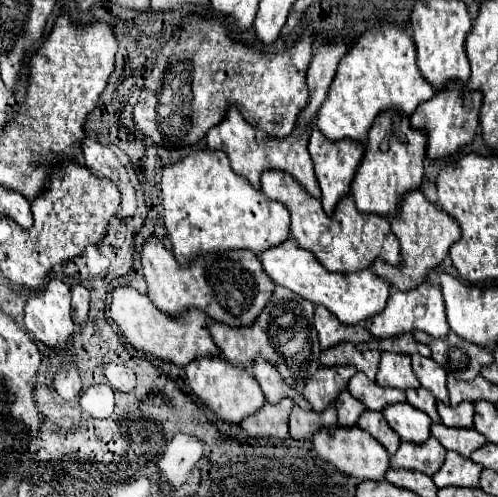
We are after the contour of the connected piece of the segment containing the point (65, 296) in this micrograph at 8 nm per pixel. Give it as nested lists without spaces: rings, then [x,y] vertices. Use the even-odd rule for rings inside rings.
[[[50,280],[46,288],[28,296],[24,322],[48,348],[64,348],[76,326],[70,316],[70,288],[60,280]]]

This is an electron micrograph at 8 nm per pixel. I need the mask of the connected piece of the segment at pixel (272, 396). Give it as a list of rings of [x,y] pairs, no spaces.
[[[256,358],[254,360],[254,366],[250,368],[252,374],[256,376],[256,380],[260,382],[262,386],[262,392],[266,396],[266,400],[270,404],[276,404],[280,402],[284,396],[290,396],[298,406],[302,406],[304,410],[312,410],[310,402],[306,402],[300,392],[292,386],[286,386],[286,382],[282,382],[282,376],[278,374],[278,370],[274,370],[274,366],[270,366],[270,362],[266,362],[264,358]]]

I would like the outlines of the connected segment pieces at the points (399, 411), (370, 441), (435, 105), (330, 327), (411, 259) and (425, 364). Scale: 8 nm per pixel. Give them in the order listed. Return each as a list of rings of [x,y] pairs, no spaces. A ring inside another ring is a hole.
[[[408,402],[390,404],[382,414],[388,424],[398,432],[398,436],[406,442],[420,444],[430,438],[432,420],[426,418],[426,414],[422,414],[420,410],[414,410],[414,406],[410,406]]]
[[[344,426],[320,428],[312,436],[312,444],[322,460],[334,464],[348,476],[356,476],[358,480],[384,480],[384,474],[390,468],[390,456],[382,450],[382,444],[374,442],[374,438],[370,438],[364,430],[358,430],[358,426],[350,426],[350,430]]]
[[[450,82],[450,90],[442,90],[442,94],[434,94],[430,102],[422,102],[416,112],[410,116],[412,128],[422,128],[428,136],[426,156],[430,160],[444,158],[454,154],[464,144],[472,142],[478,128],[478,112],[482,106],[482,94],[478,90],[470,92],[462,82]]]
[[[316,306],[316,310],[314,310],[314,326],[318,330],[318,338],[320,338],[322,348],[330,348],[340,342],[360,344],[360,342],[370,340],[370,332],[366,330],[364,324],[346,326],[342,322],[338,322],[338,318],[334,318],[334,314],[330,314],[322,306]]]
[[[414,190],[414,194],[406,194],[406,198],[402,198],[402,218],[392,218],[390,224],[392,232],[400,242],[402,262],[400,266],[390,266],[388,262],[376,258],[372,268],[376,270],[378,276],[388,280],[398,290],[412,290],[418,284],[422,284],[426,274],[440,266],[440,262],[448,256],[450,246],[460,238],[458,222],[450,218],[450,214],[428,202],[420,190]]]
[[[412,354],[412,368],[414,368],[414,374],[418,376],[420,384],[424,388],[428,388],[438,400],[448,404],[446,372],[442,370],[442,366],[438,366],[438,362],[434,362],[432,358],[424,358],[420,354]]]

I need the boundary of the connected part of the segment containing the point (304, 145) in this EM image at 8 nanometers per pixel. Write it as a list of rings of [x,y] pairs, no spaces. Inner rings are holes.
[[[230,106],[230,112],[226,112],[224,120],[216,126],[210,128],[210,132],[206,134],[208,140],[208,148],[212,150],[222,150],[228,154],[232,170],[244,178],[250,180],[250,184],[254,188],[260,188],[260,176],[266,168],[276,168],[276,170],[284,170],[288,174],[292,174],[304,188],[308,194],[312,194],[314,198],[320,198],[320,186],[314,174],[314,164],[312,158],[308,154],[308,136],[310,136],[312,126],[306,132],[298,132],[294,130],[290,136],[286,138],[274,138],[262,130],[252,128],[244,116],[238,112],[238,108]]]

